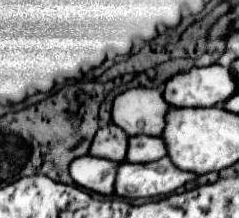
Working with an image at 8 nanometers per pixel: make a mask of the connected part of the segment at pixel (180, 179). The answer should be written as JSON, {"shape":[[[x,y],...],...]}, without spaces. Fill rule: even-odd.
{"shape":[[[169,156],[147,164],[123,162],[117,172],[115,194],[121,198],[167,196],[175,192],[179,186],[183,186],[183,182],[187,184],[195,178],[197,174],[177,168],[169,160]]]}

